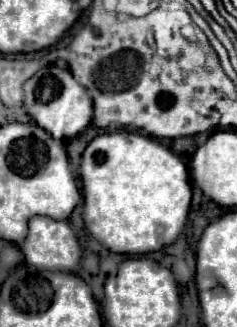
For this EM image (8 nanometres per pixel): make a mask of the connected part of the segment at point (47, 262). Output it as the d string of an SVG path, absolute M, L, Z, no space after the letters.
M47 216L29 220L29 236L21 250L27 264L61 272L75 270L83 254L71 226L63 220L53 220Z

